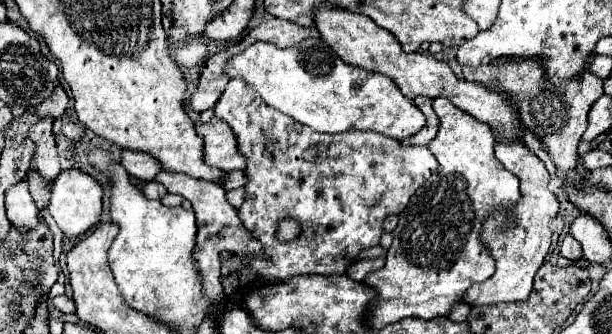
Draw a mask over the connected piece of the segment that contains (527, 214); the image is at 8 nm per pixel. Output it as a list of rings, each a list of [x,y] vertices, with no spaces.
[[[496,142],[496,156],[520,180],[520,200],[514,206],[498,208],[484,218],[480,240],[490,250],[490,256],[496,260],[496,272],[466,290],[462,302],[468,306],[482,304],[498,304],[498,302],[516,302],[526,300],[532,292],[534,276],[538,268],[544,264],[546,254],[550,250],[552,228],[550,222],[558,214],[558,202],[552,192],[548,192],[548,170],[544,162],[522,142]]]

